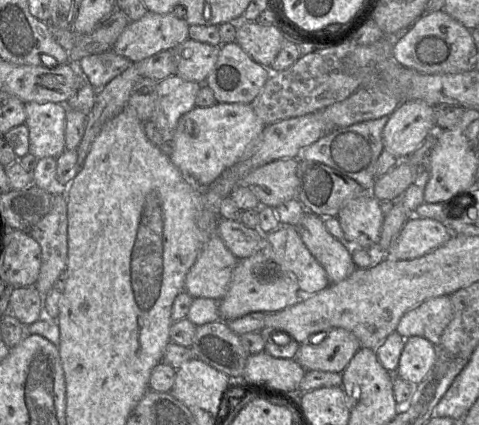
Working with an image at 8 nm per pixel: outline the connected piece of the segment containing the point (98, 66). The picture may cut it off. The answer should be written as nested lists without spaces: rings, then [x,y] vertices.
[[[108,50],[83,56],[77,64],[92,86],[99,90],[115,76],[127,69],[131,63],[132,61],[128,58]]]

